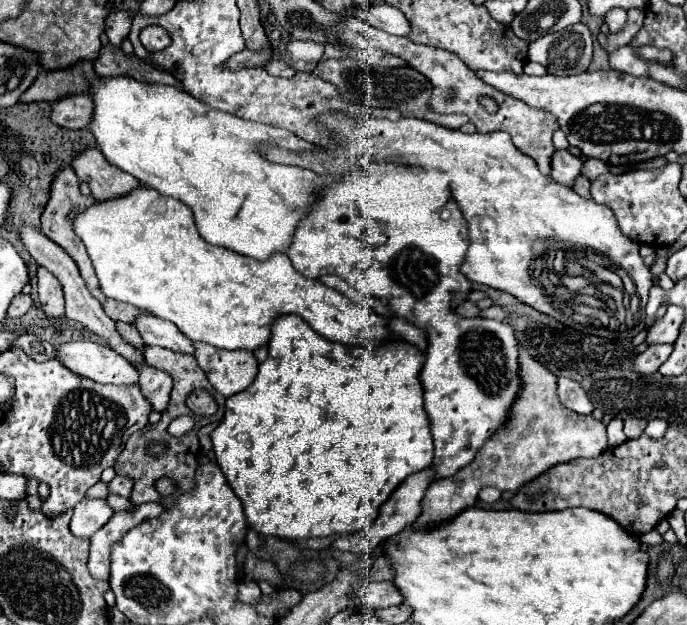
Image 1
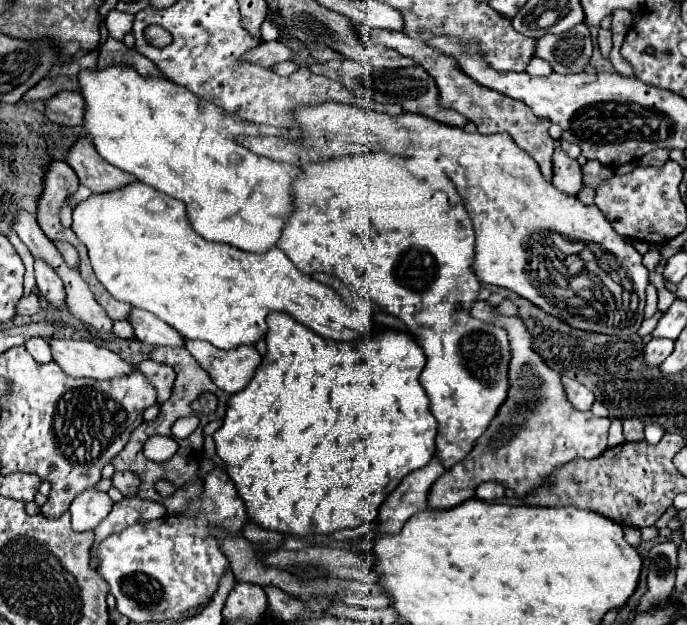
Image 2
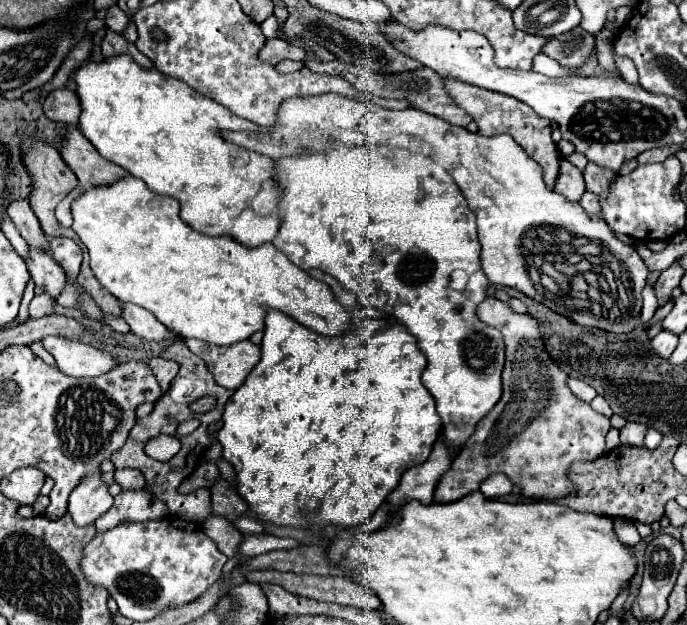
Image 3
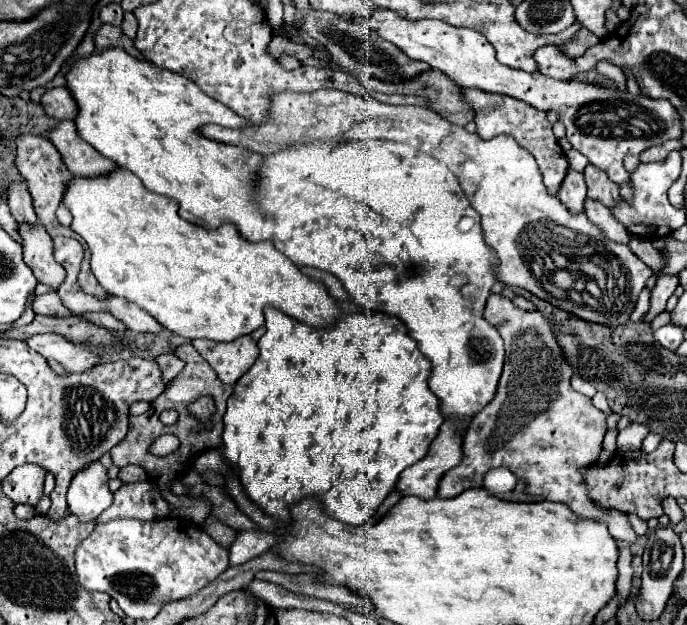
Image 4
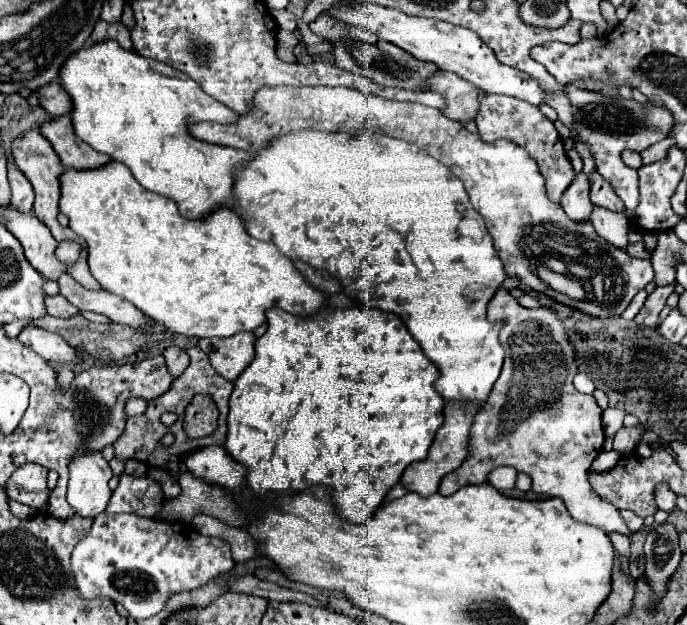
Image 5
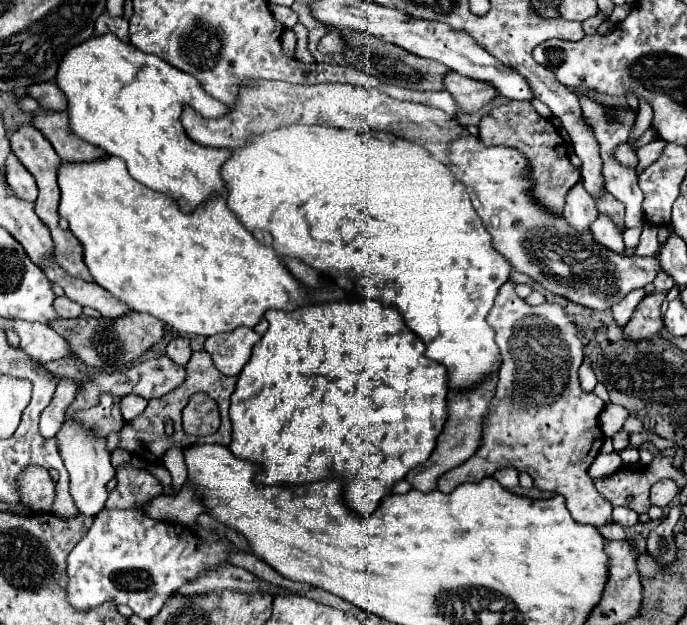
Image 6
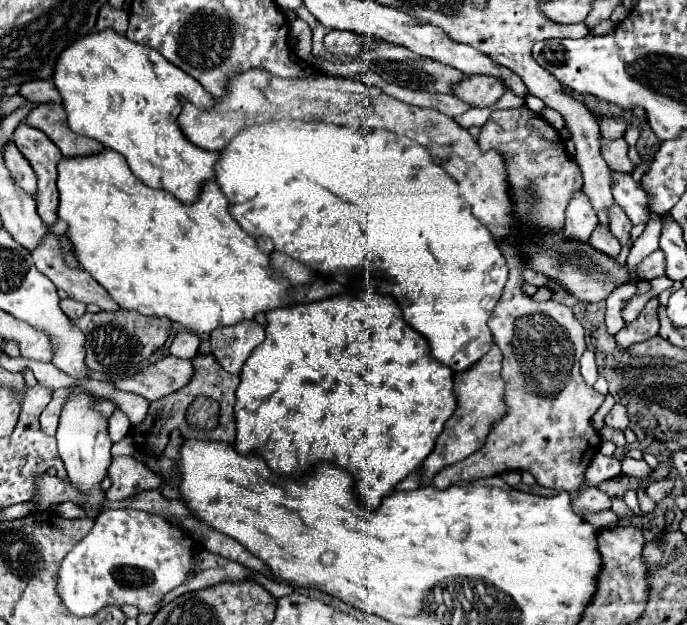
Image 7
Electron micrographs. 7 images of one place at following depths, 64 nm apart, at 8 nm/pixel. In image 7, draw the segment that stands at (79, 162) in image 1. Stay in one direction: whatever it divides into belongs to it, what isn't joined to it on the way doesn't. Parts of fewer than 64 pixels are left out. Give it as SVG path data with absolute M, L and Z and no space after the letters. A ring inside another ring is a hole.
M40 104L36 106L28 118L26 124L42 130L62 152L64 158L76 158L76 156L88 156L104 150L102 144L96 144L96 140L88 140L84 136L76 136L68 124L66 124L66 112L62 106L56 104Z

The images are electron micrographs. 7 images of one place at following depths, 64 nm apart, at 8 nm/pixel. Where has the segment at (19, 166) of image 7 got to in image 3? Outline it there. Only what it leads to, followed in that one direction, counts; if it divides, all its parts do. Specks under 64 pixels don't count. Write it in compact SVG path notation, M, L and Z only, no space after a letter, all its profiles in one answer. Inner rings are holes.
M16 200L16 204L10 204L8 206L8 216L12 218L14 226L18 228L20 236L28 242L30 248L38 248L38 250L44 250L46 254L50 254L50 246L48 246L48 240L28 204L28 200Z

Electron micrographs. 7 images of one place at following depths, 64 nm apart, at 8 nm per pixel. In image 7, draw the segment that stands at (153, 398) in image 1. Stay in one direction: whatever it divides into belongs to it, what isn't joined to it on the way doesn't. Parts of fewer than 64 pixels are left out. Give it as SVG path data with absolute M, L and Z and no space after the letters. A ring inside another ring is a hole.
M182 330L182 332L178 332L178 334L174 336L168 352L170 352L172 356L176 356L176 358L188 360L188 358L196 356L196 352L198 352L198 342L200 342L200 340L198 340L196 334L192 334L192 332L188 332L188 330Z

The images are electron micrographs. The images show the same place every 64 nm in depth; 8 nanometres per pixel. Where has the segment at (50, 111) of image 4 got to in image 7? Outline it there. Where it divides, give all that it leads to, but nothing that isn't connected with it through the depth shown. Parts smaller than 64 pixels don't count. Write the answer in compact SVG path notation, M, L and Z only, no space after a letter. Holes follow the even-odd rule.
M32 80L32 82L28 82L28 84L22 84L22 86L20 86L20 94L22 94L26 100L34 102L36 106L38 106L38 104L50 104L50 102L62 104L60 92L56 90L56 86L54 86L52 80Z

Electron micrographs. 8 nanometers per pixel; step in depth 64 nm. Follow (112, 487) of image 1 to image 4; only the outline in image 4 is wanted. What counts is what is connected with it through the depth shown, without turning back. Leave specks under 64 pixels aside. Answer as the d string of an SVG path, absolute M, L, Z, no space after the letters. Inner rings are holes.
M124 466L124 468L120 468L118 478L124 484L136 484L136 482L144 482L148 476L146 476L144 468L140 468L140 466Z

